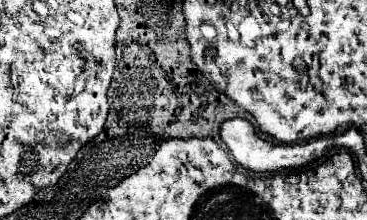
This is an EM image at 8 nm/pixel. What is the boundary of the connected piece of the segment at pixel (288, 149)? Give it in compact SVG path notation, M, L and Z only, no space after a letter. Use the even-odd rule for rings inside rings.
M228 119L220 127L220 137L228 145L228 151L236 159L238 165L242 165L248 171L256 173L266 173L266 171L278 171L282 167L302 167L312 161L316 161L322 155L322 137L320 139L310 139L306 143L294 143L294 145L274 145L268 141L262 141L256 133L250 121L246 119Z

